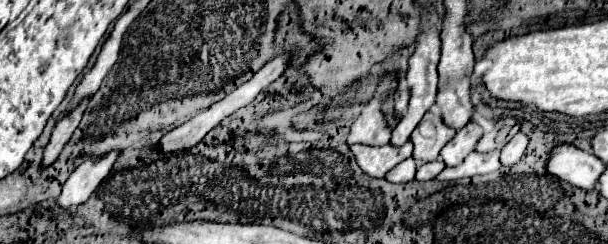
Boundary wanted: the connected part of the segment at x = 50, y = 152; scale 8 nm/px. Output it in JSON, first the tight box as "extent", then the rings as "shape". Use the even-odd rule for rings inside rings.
{"extent":[42,101,88,167],"shape":[[[82,101],[82,105],[80,105],[78,109],[74,109],[68,117],[64,117],[62,121],[56,123],[56,127],[54,127],[54,131],[52,131],[52,135],[50,135],[50,141],[48,141],[46,149],[44,149],[42,167],[50,167],[50,165],[58,159],[62,147],[68,143],[68,139],[70,139],[72,133],[74,133],[74,129],[78,127],[78,123],[80,123],[80,119],[82,119],[82,113],[84,113],[86,105],[88,105],[88,101]]]}

